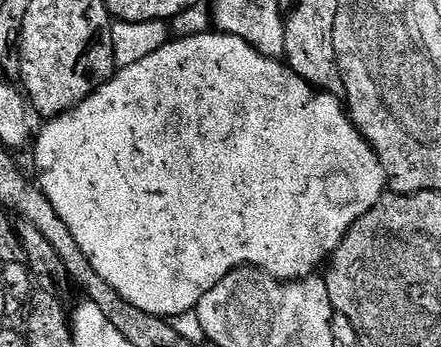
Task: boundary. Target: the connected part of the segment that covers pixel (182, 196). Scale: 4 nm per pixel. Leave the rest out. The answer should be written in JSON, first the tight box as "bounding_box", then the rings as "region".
{"bounding_box":[35,31,388,319],"region":[[[209,31],[193,37],[169,39],[164,46],[133,66],[117,71],[98,91],[94,91],[78,107],[61,117],[43,122],[44,130],[35,134],[36,169],[40,172],[40,190],[50,199],[54,211],[70,229],[70,235],[82,247],[82,255],[90,259],[90,267],[138,311],[169,319],[191,313],[196,304],[226,275],[235,269],[262,269],[279,281],[301,281],[331,258],[344,236],[386,195],[388,176],[370,147],[356,129],[345,102],[333,93],[317,91],[306,79],[289,69],[283,60],[262,55],[250,43],[229,33]]]}

